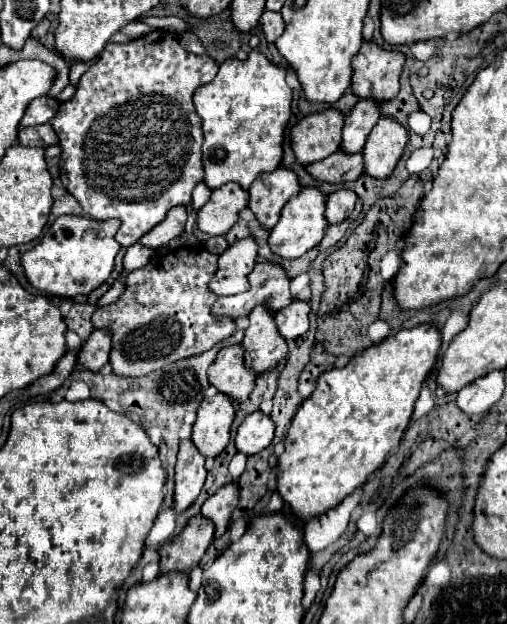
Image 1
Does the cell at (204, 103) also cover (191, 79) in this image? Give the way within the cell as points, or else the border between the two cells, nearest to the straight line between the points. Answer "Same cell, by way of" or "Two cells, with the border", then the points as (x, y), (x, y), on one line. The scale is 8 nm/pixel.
Two cells, with the border (204, 181), (202, 118), (195, 110), (193, 96), (197, 88), (210, 84), (215, 79), (218, 65)

